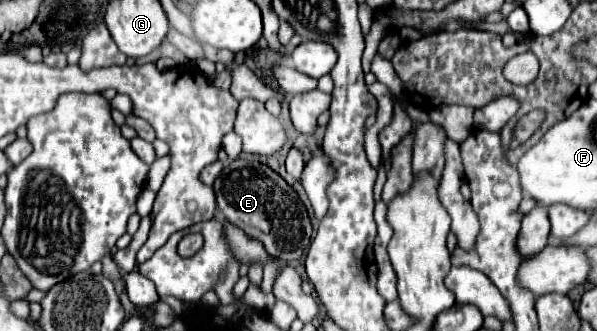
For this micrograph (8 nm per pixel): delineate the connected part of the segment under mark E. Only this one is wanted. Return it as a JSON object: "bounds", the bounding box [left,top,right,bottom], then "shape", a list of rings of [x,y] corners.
{"bounds":[213,159,311,261],"shape":[[[235,159],[225,165],[213,183],[217,197],[217,213],[223,221],[243,229],[249,237],[261,241],[271,257],[283,261],[299,261],[309,249],[311,221],[297,193],[267,165],[257,159]]]}

